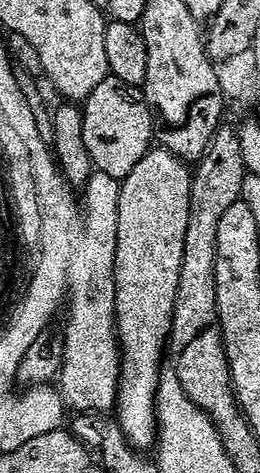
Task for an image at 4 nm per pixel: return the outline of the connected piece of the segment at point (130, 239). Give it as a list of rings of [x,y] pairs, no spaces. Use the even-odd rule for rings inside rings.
[[[153,146],[148,153],[134,165],[134,170],[126,174],[119,181],[120,193],[118,194],[118,238],[114,246],[114,302],[116,303],[116,338],[120,346],[120,378],[116,381],[116,403],[114,415],[120,424],[122,434],[127,438],[133,448],[137,450],[151,449],[156,439],[156,388],[162,371],[160,359],[166,356],[166,341],[172,330],[172,315],[174,314],[174,294],[178,294],[178,270],[182,262],[182,238],[186,238],[186,218],[190,218],[190,186],[192,185],[192,172],[185,161],[177,158],[174,153],[163,146]]]

